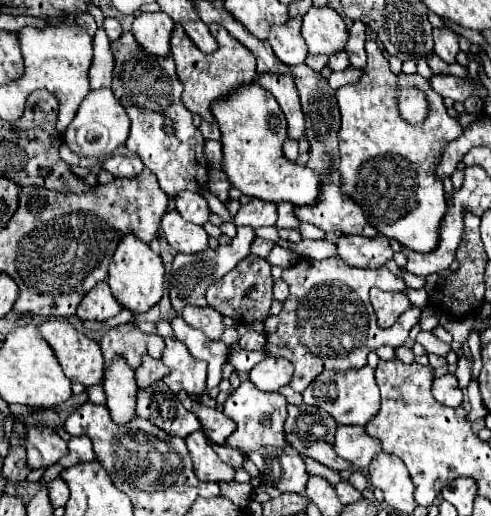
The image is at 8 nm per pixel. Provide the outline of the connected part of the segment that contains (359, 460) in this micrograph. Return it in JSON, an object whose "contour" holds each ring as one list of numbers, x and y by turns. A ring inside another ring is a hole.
{"contour":[[338,425,336,429,336,439,334,439,334,451,350,461,354,467,358,467,360,471,368,469,370,459,382,451,380,443,366,435,364,427,358,425]]}

